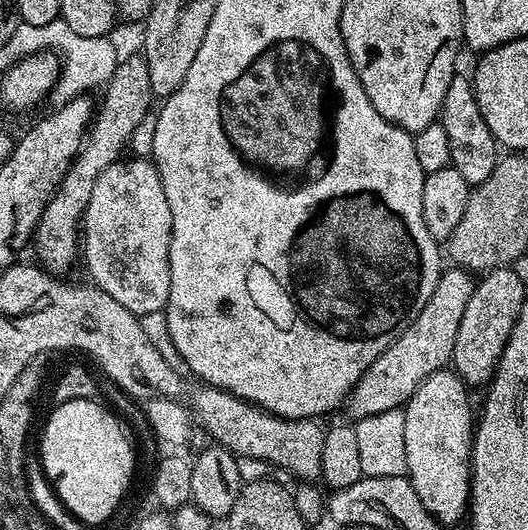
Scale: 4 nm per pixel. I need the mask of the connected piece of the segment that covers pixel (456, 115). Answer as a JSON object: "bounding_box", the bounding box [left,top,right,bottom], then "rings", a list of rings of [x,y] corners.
{"bounding_box":[437,74,501,185],"rings":[[[456,74],[453,82],[449,82],[449,91],[445,94],[445,102],[441,102],[437,123],[445,126],[445,135],[449,137],[450,167],[455,168],[469,185],[485,182],[501,159],[501,148],[495,143],[489,126],[485,126],[485,118],[481,118],[481,106],[477,106],[475,86],[470,75]]]}

